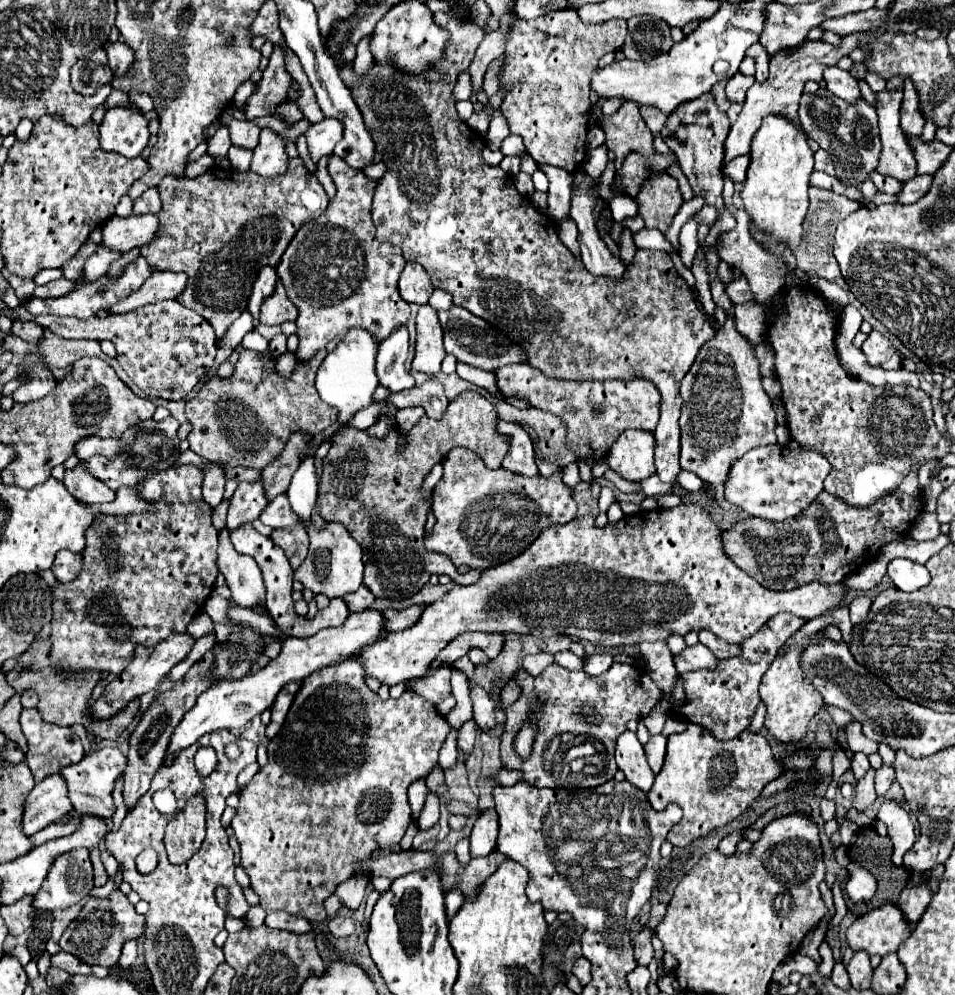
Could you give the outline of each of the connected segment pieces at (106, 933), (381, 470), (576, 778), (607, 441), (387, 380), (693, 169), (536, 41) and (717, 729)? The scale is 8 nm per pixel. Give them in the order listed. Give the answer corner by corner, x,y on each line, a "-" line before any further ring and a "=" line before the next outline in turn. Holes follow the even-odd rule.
113,892
109,898
103,900
95,900
91,898
81,912
77,914
77,918
65,928
59,946
77,956
79,960
87,962
87,964
101,964
107,968
115,968
119,954
121,954
121,946
125,940
137,940
143,934
143,916
135,912
135,908
129,904
127,896
123,892
=
467,390
449,402
443,420
433,420
429,416
419,418
407,434
403,452
397,452
397,442
401,438
397,430
385,440
371,438
365,430
357,428
345,428
337,434
325,456
317,502
321,506
321,516
327,522
349,526
353,538
363,546
363,586
377,598
409,598
429,582
431,574
447,574
459,584
473,584
479,580
479,570
471,570
467,576
459,574
445,554
431,552
423,546
423,528
431,510
431,500
423,496
421,486
431,468
457,446
473,450
489,468
501,468
509,442
507,436
495,430
495,422
495,406
481,394
=
615,662
599,676
551,664
535,678
539,678
539,688
533,688
531,700
535,702
535,698
543,698
543,718
539,718
539,734
535,734
531,758
519,762
515,750
511,750
511,734
519,730
517,700
505,710
507,722
501,736
501,762
505,770
519,770
523,782
539,788
595,788
611,780
617,772
613,756
617,736
627,730
625,724
629,720
645,718
663,698
663,692
643,668
621,662
=
511,364
495,370
499,390
505,396
529,400
535,408
557,414
567,422
567,444
579,458
599,460
621,432
641,428
653,432
659,420
659,392
651,382
635,380
559,380
545,376
529,364
-
599,408
599,414
595,412
=
401,326
379,344
375,372
379,374
379,386
391,392
401,392
415,386
413,376
403,366
407,358
407,338
407,330
405,326
=
707,92
691,102
683,102
683,106
675,110
675,114
669,114
661,130
665,144
677,156
679,166
685,172
693,192
697,196
703,196
709,204
717,206
719,210
723,210
723,176
721,176
723,140
727,138
729,126
731,126
729,118
715,104
713,92
=
557,10
535,20
521,20
515,16
515,26
507,34
507,62
501,74
501,86
507,88
507,96
501,104
501,112
513,134
519,134
525,142
527,152
535,162
551,164
575,172
587,152
587,128
589,128
589,84
591,74
597,70
597,62
603,54
615,52
623,46
627,32
627,22
623,18
607,20
601,24
583,24
575,10
=
781,612
771,618
767,626
763,626
755,636
741,644
741,656
719,660
719,666
715,670
695,670
691,674
681,674
671,694
667,696
673,714
683,716
687,722
703,726
707,732
711,732
711,736
723,742
741,734
741,730
745,730
753,720
759,706
759,682
763,674
775,660
785,640
795,634
803,624
803,618

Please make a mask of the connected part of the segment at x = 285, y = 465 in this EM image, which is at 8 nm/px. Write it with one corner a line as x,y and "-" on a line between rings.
293,434
285,446
285,450
263,470
263,488
267,488
267,502
271,502
275,496
287,492
291,476
299,468
299,454
307,446
311,438
307,434

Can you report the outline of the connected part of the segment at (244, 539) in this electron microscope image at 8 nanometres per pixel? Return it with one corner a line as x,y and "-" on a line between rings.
245,524
241,528
237,528
235,532
231,532
231,542
235,546
235,550
239,554
247,554
251,556
261,572
263,572
263,580
265,580
265,586
267,586
267,600
265,600
265,608
267,608
267,614
273,618
273,622
277,624
277,628
285,634
285,636
297,636
297,638
307,638
307,636
313,636
317,634
319,630
323,628
329,628
329,626
339,626
345,618
347,618
347,606
341,598
333,598
329,602
329,606
325,610
321,610
319,614
315,614
315,618
303,618
303,616
297,616
295,610
293,610
293,598
291,598
291,584
293,584
293,570
287,562
287,556
283,554
283,550
279,546
275,546
271,542
271,538
259,534
251,524

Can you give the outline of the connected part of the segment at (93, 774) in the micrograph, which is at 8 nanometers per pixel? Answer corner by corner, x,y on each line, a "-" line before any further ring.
117,746
97,748
95,752
85,754
81,762
63,768
61,776
67,780
69,798
71,798
73,806
75,806
75,812
81,814
81,816
93,814
93,816
109,820
115,814
113,790
115,790
117,780
125,774
125,768
127,768
127,756

